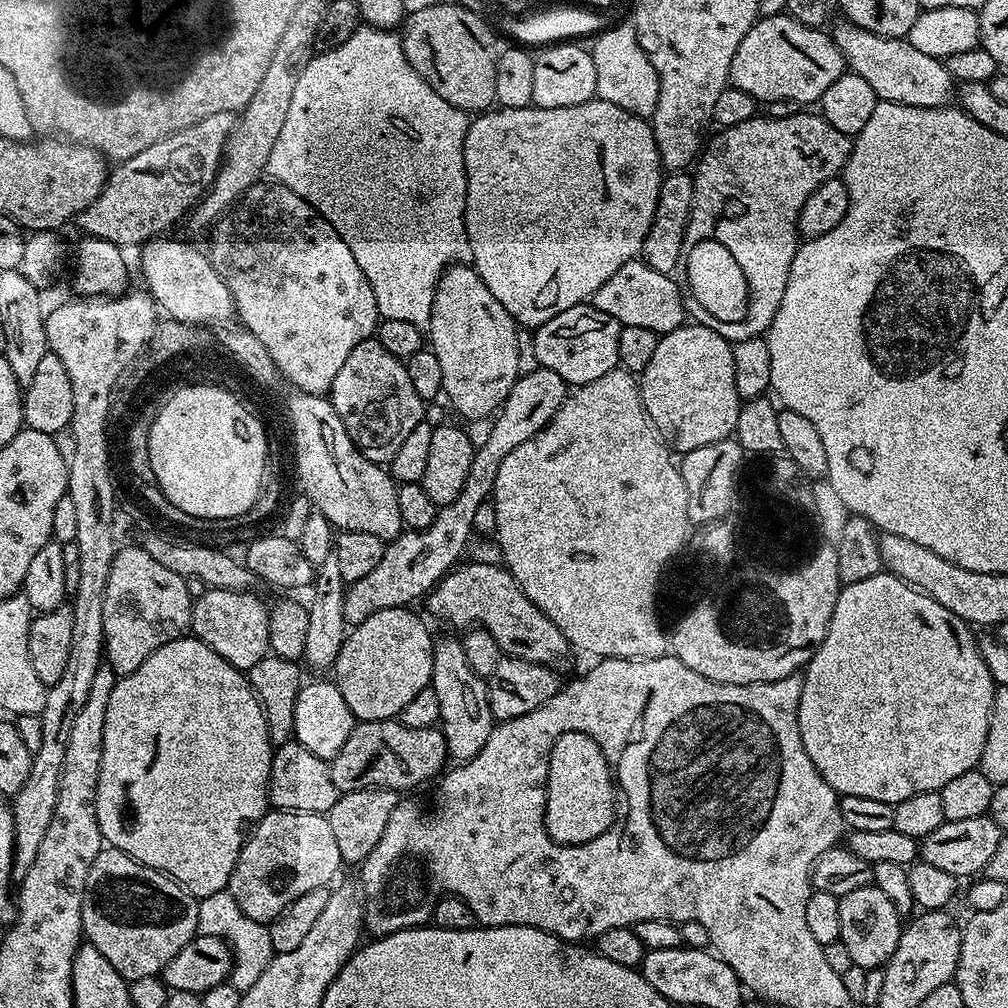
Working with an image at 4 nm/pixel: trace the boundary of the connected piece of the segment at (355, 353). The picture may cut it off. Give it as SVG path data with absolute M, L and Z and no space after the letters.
M374 338L350 350L334 377L330 399L354 446L367 460L381 466L391 465L410 430L425 419L426 401L414 390L405 361L394 358Z

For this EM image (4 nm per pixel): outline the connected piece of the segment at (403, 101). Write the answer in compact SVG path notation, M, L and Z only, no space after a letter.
M361 26L348 41L342 42L342 46L313 55L312 61L305 68L299 69L294 86L294 98L290 98L290 114L286 114L282 134L278 134L278 142L274 144L274 150L270 150L267 175L275 183L294 190L298 198L310 202L310 206L314 206L318 214L322 214L322 218L326 218L326 222L330 222L330 226L338 230L342 242L350 246L350 254L354 254L354 262L362 266L362 274L366 274L366 282L370 282L370 290L374 290L374 302L383 319L395 318L398 322L410 322L422 330L427 329L436 293L436 283L440 280L440 275L451 264L462 264L472 259L470 242L466 234L466 162L464 161L464 143L469 123L469 113L458 106L450 106L450 102L446 102L446 98L438 95L420 77L418 70L410 66L401 37L387 28Z

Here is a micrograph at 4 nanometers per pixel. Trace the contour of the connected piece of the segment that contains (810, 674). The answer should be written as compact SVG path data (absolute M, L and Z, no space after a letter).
M882 570L877 576L862 578L862 582L844 584L838 594L838 602L834 606L834 614L830 618L830 626L826 630L826 638L822 646L814 654L814 658L803 669L802 698L798 706L798 726L802 734L802 746L806 746L806 754L810 762L826 778L826 782L840 796L857 796L858 798L874 798L878 802L886 802L893 806L906 798L914 798L914 794L923 792L939 792L946 782L958 778L958 774L966 774L980 763L980 755L986 746L988 719L992 713L992 693L994 685L992 675L980 653L977 637L972 637L973 629L957 616L953 616L946 606L934 602L926 593L920 592L911 584L902 582L891 572Z

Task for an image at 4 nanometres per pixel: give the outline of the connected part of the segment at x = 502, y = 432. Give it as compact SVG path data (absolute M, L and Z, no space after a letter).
M539 367L533 373L519 375L513 384L513 388L509 392L504 402L500 405L495 413L496 421L492 424L492 429L484 436L484 441L479 441L476 453L474 454L474 462L470 462L470 474L466 474L466 486L464 493L458 498L454 498L454 502L443 505L437 511L434 522L425 528L417 528L415 530L405 530L391 541L385 547L382 554L382 562L378 562L378 566L374 566L374 570L370 570L370 574L366 574L366 578L358 578L358 582L354 582L345 591L344 594L344 618L349 625L355 626L366 622L366 618L370 618L370 614L378 614L378 610L390 610L391 608L408 608L412 606L415 600L423 601L428 593L457 567L460 555L465 555L466 549L469 547L470 539L473 537L472 527L476 524L476 515L480 512L480 503L487 501L492 495L492 487L496 481L498 474L498 466L502 462L502 458L506 458L506 454L510 454L510 450L514 450L514 446L518 446L522 442L526 442L530 438L534 438L534 434L538 434L549 424L554 418L554 414L562 406L562 402L570 394L569 385L564 383L562 378L558 378L558 374L554 374L554 370L546 370Z

